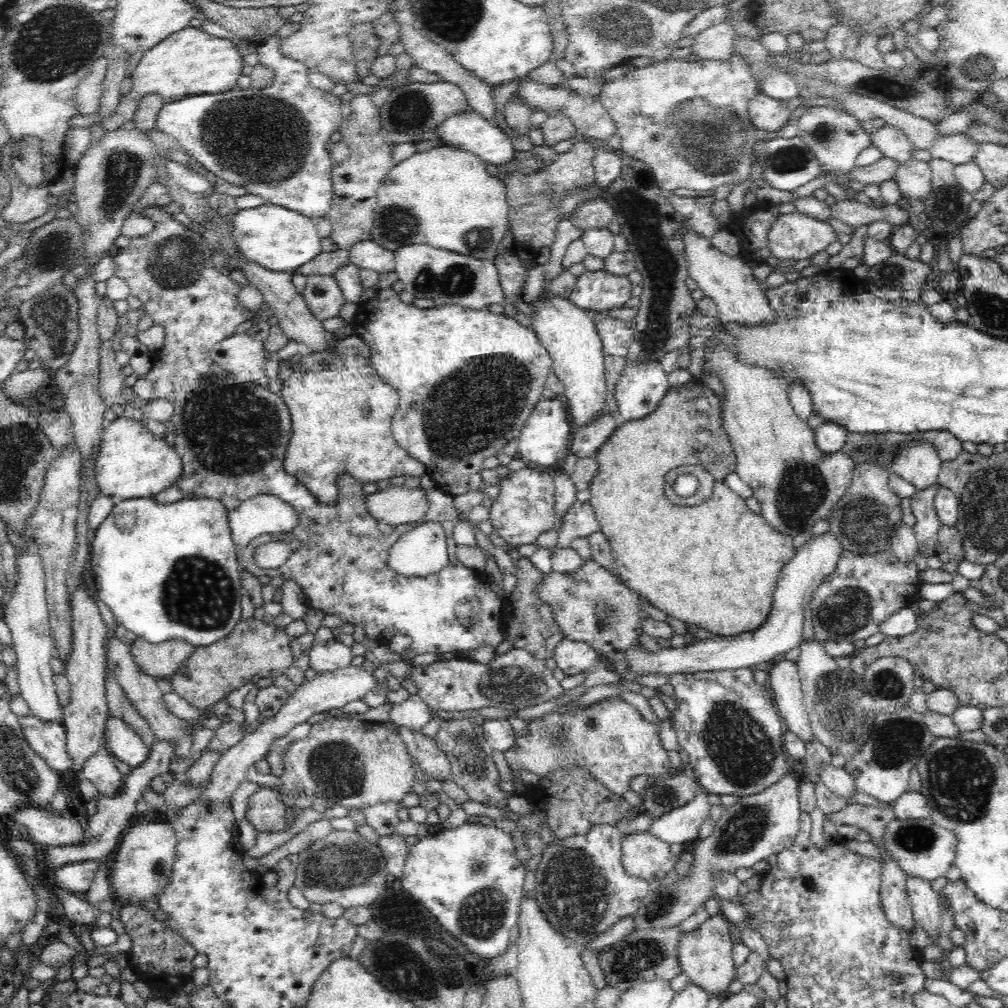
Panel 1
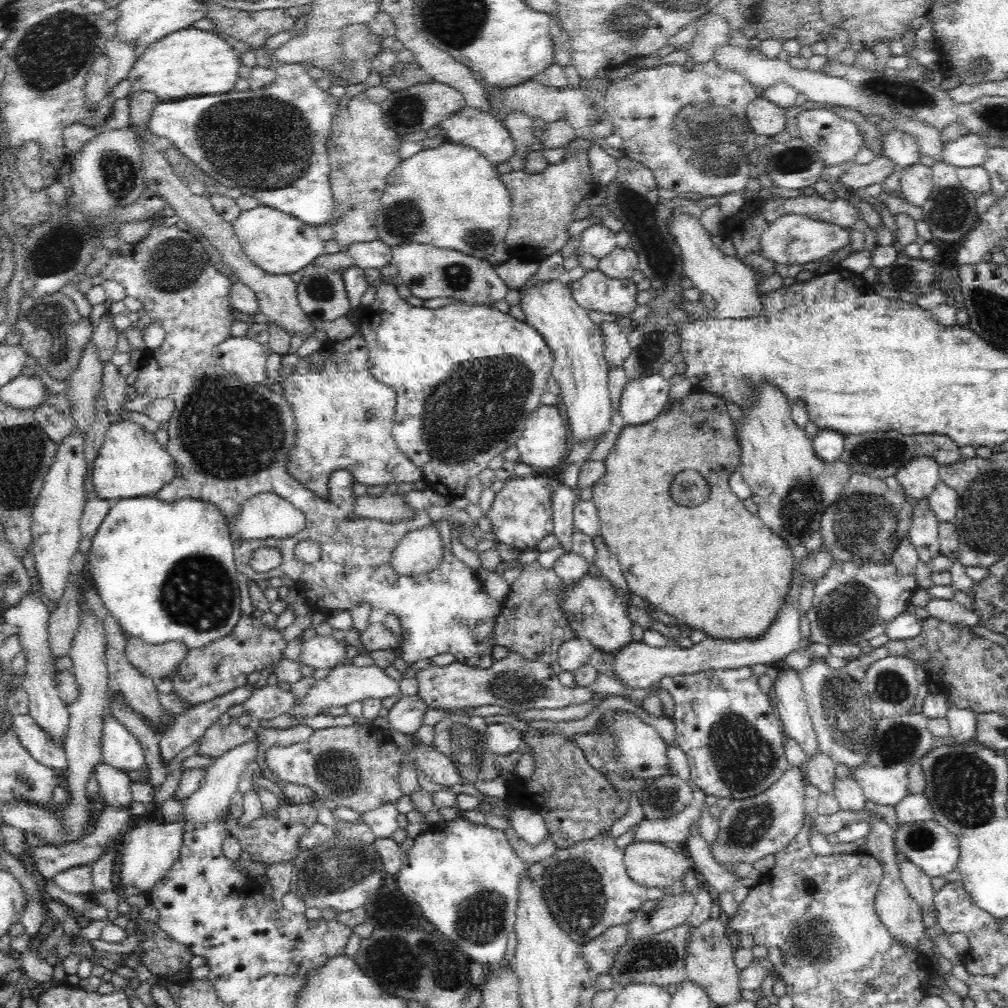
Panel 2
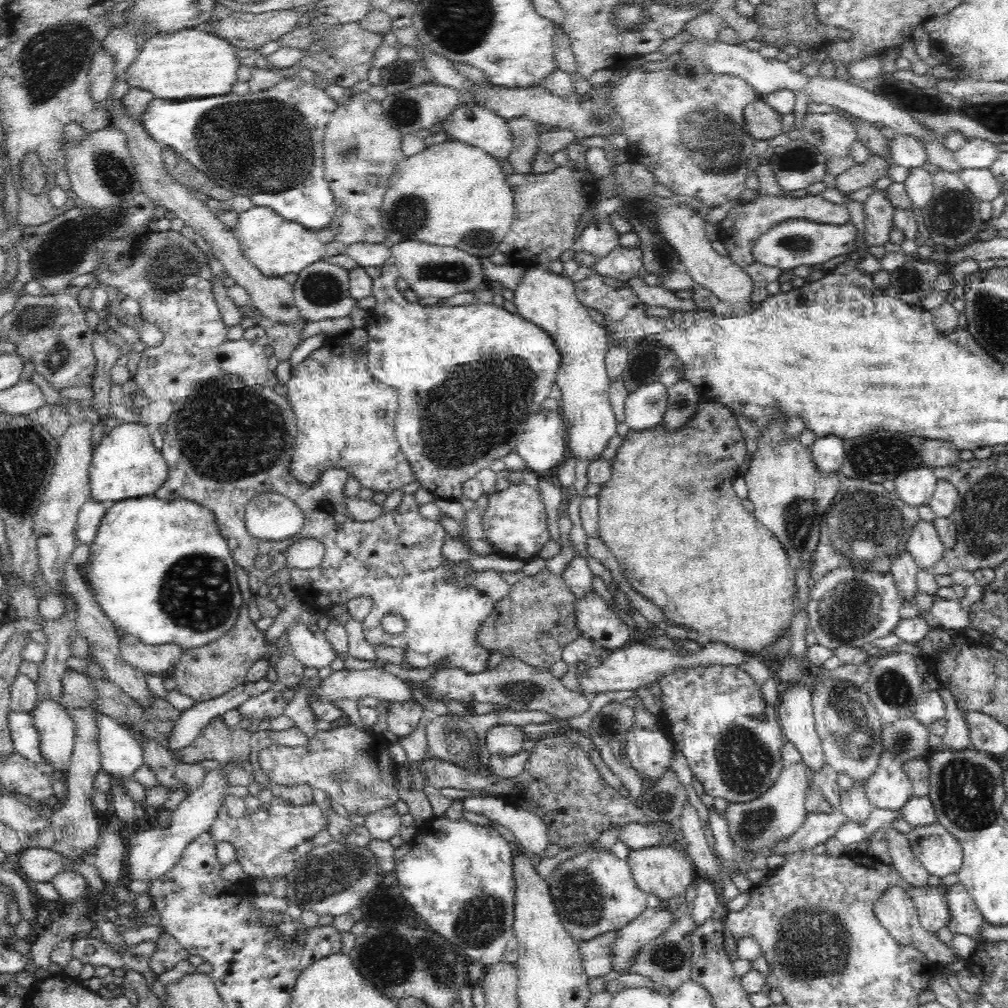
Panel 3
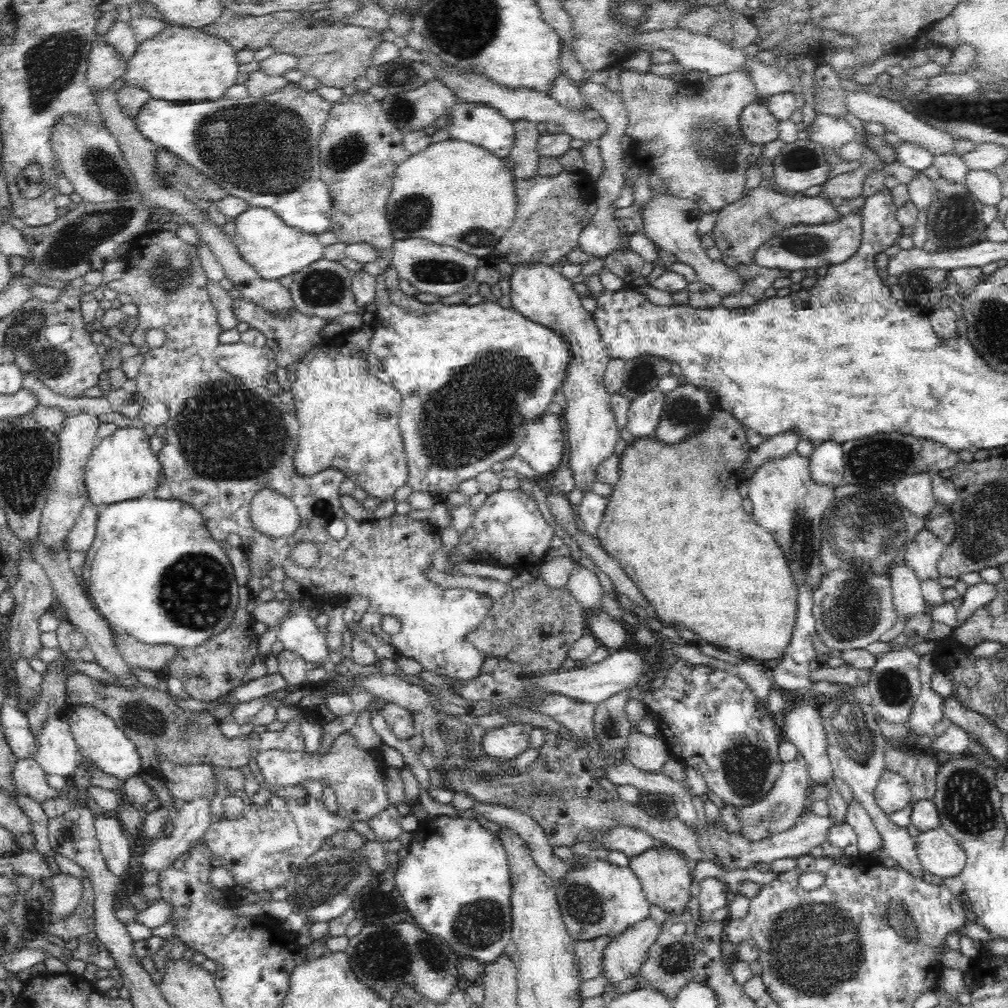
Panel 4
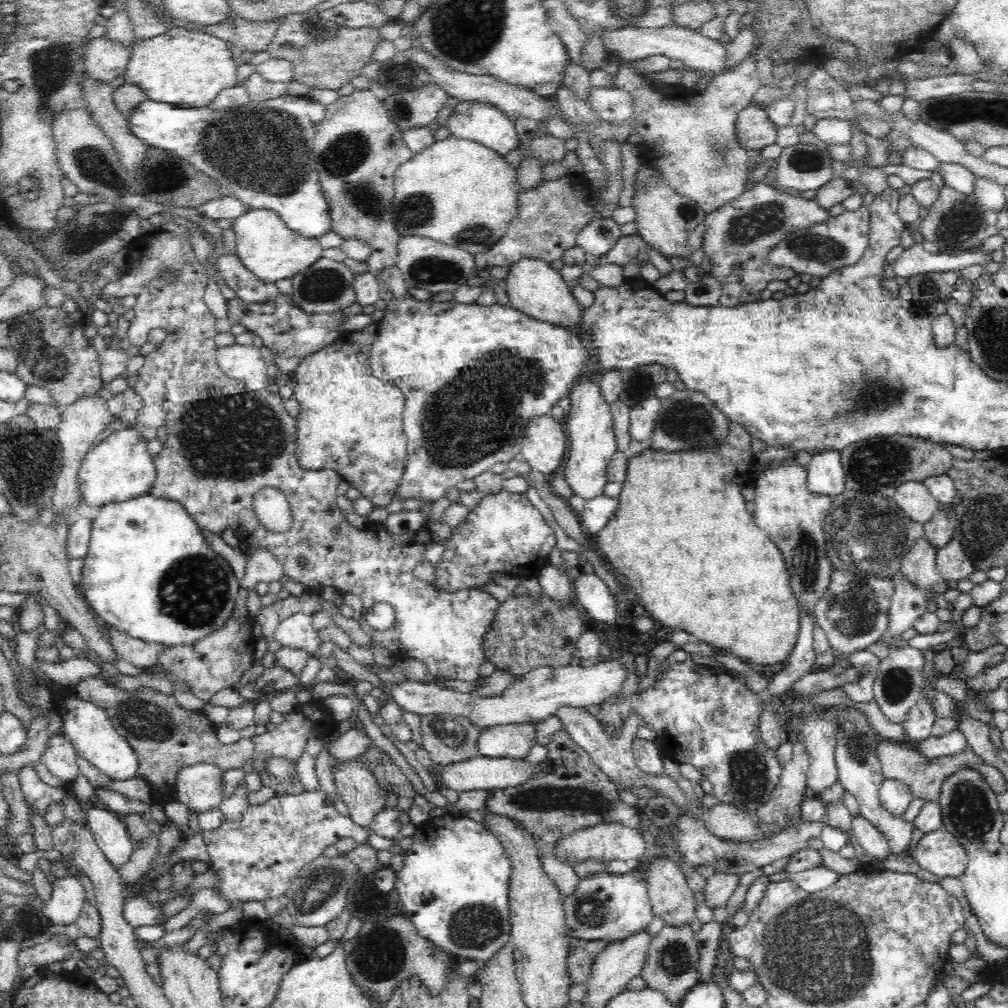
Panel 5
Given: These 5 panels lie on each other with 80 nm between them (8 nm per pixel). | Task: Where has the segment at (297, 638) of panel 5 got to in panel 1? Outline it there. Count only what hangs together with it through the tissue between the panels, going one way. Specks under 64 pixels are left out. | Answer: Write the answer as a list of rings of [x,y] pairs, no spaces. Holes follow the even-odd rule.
[[[334,638],[329,642],[314,642],[309,649],[310,666],[318,672],[330,672],[350,666],[358,661],[352,656],[352,648]]]

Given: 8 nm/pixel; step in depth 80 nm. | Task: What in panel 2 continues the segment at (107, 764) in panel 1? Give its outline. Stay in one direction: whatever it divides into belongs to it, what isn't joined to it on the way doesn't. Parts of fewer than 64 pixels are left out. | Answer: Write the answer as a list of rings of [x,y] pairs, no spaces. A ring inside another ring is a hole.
[[[100,761],[92,771],[92,776],[99,784],[99,794],[105,799],[106,804],[114,807],[126,807],[130,811],[133,796],[131,793],[130,777],[120,769],[108,766]]]

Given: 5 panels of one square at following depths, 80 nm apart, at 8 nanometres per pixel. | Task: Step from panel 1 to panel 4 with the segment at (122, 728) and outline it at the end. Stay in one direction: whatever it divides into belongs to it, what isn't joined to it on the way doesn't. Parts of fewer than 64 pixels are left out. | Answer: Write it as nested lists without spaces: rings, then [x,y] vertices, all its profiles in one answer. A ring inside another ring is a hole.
[[[73,705],[72,712],[68,714],[68,726],[76,741],[78,752],[86,759],[92,760],[99,770],[116,776],[120,780],[129,781],[132,776],[141,770],[140,753],[136,745],[118,728],[118,725],[106,714],[88,705]]]

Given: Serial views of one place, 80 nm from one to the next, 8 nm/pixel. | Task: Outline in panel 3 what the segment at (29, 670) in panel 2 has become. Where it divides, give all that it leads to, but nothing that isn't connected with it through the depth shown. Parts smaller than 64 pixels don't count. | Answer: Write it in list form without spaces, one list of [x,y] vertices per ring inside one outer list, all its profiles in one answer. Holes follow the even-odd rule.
[[[50,698],[42,700],[33,710],[44,763],[54,773],[64,776],[71,759],[74,721],[61,703]]]

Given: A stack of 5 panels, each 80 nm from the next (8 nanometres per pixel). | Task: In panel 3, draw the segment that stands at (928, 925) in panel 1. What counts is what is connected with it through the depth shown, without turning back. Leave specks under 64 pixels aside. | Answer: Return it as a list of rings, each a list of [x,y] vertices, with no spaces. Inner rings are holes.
[[[886,825],[882,829],[887,833],[888,852],[892,857],[892,865],[905,880],[907,888],[928,884],[929,872],[925,870],[915,853],[910,849],[906,835],[896,831],[892,825]]]

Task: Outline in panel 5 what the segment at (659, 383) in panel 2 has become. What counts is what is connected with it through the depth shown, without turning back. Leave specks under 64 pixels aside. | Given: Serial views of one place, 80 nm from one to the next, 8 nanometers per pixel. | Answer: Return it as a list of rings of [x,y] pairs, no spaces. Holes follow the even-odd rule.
[[[656,395],[631,408],[629,412],[629,434],[632,439],[638,442],[650,440],[653,429],[656,428],[660,409],[661,400]]]

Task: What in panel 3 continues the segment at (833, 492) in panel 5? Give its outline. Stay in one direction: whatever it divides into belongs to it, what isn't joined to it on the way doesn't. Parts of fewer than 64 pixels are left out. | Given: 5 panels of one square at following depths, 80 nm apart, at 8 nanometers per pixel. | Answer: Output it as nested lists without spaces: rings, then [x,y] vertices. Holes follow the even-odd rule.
[[[836,435],[823,436],[811,445],[812,462],[817,474],[832,475],[840,472],[845,450],[844,441]]]

